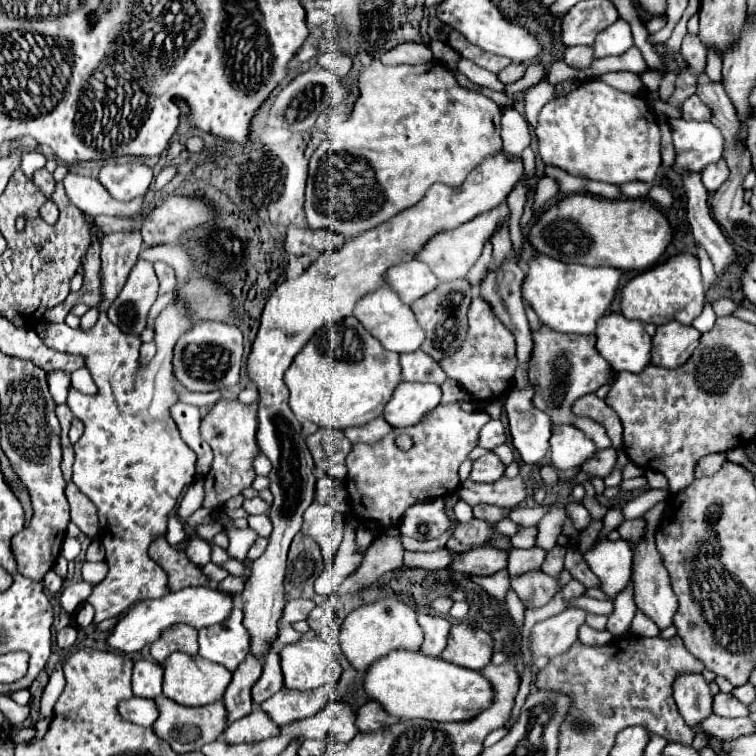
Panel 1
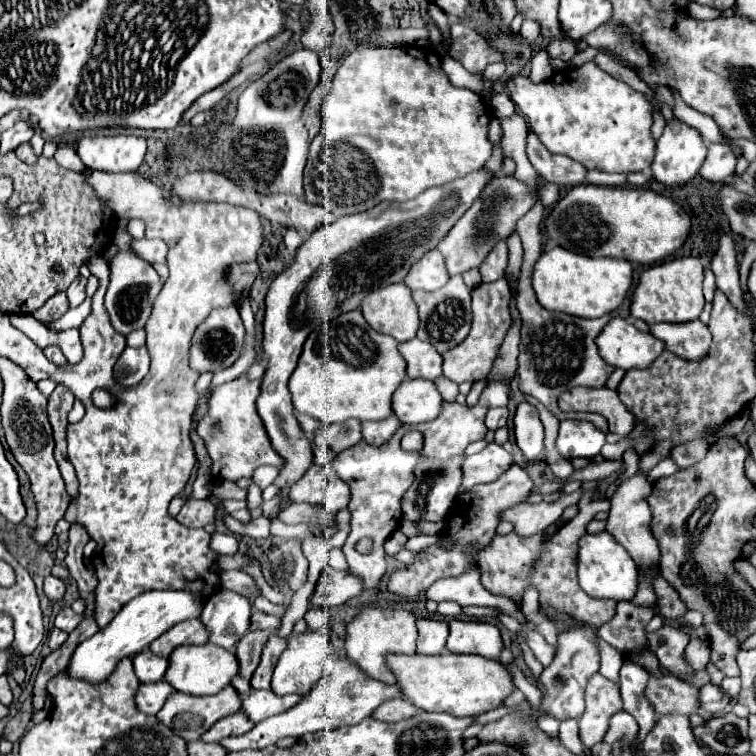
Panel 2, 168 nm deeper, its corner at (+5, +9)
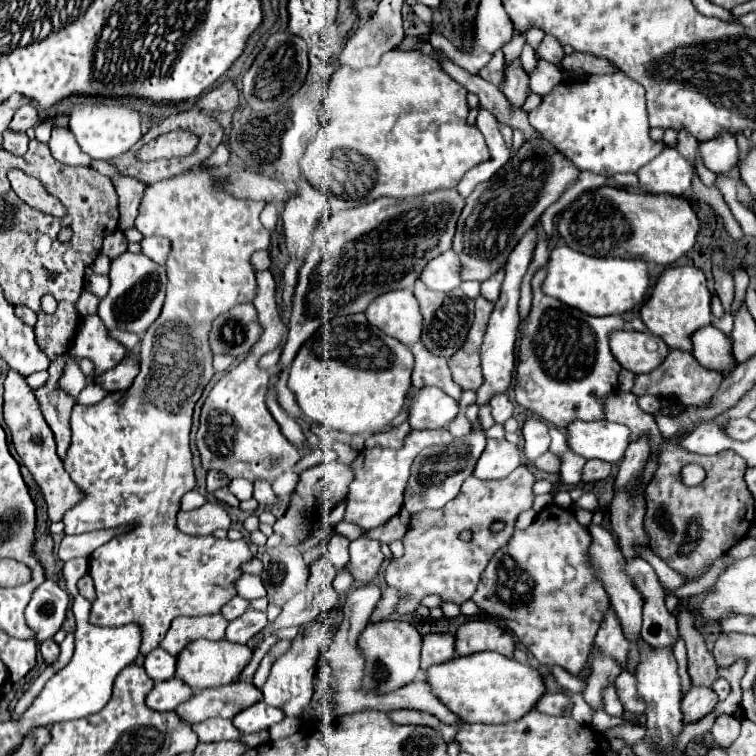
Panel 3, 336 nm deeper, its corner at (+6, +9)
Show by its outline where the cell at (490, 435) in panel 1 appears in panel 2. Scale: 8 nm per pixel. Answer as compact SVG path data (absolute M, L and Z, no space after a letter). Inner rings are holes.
M491 408L491 410L487 412L485 426L487 426L487 430L497 430L497 428L503 428L503 426L507 424L507 418L509 418L507 408Z

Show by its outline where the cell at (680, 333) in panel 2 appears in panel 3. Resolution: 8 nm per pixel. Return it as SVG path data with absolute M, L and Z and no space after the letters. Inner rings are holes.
M704 326L692 334L694 344L694 358L708 370L728 374L736 368L736 358L732 356L732 342L730 338L720 332L716 326Z

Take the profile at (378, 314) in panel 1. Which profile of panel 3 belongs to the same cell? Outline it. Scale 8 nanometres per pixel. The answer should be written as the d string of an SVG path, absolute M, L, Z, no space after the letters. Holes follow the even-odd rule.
M396 290L378 296L368 306L366 318L370 324L406 346L412 346L416 340L420 340L422 316L410 290Z

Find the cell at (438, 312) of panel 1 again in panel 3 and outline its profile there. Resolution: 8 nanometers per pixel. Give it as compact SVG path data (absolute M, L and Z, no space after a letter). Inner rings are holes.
M416 280L414 286L414 296L420 302L420 312L424 316L424 330L422 330L422 344L430 350L436 352L438 356L450 358L466 340L468 330L474 320L474 300L468 298L460 288L452 292L434 292L426 288L422 280Z

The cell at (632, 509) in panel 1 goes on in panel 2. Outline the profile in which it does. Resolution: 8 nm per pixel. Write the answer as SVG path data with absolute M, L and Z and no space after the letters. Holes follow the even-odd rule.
M593 488L583 494L579 500L579 512L573 520L565 522L557 534L551 536L551 540L543 542L541 534L521 538L515 532L507 536L495 536L489 544L489 548L483 548L477 554L477 564L481 570L481 584L491 592L499 596L513 598L517 604L521 604L521 594L525 586L535 586L539 590L539 604L541 610L549 616L553 614L569 614L579 622L601 626L609 622L615 614L615 600L597 600L585 594L577 582L577 568L575 568L575 556L579 550L581 536L587 534L587 524L593 520L597 512L608 512L611 508L609 500L593 500L592 496L597 491Z

